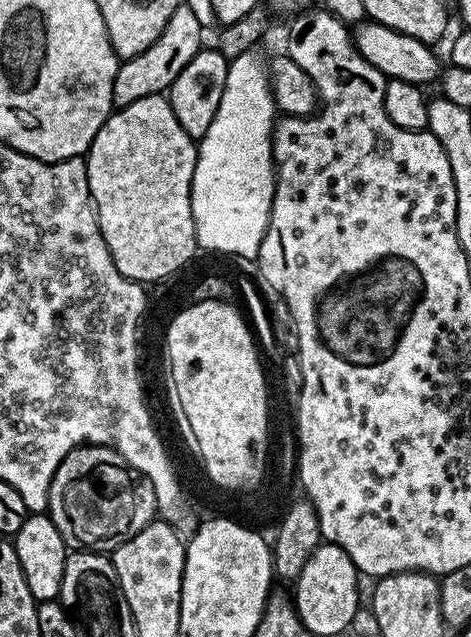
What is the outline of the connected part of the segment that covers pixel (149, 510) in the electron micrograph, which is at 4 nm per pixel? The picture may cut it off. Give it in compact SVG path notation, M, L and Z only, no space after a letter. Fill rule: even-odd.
M92 443L72 449L56 469L46 502L50 520L74 549L113 553L159 514L152 481L139 475L113 447Z

